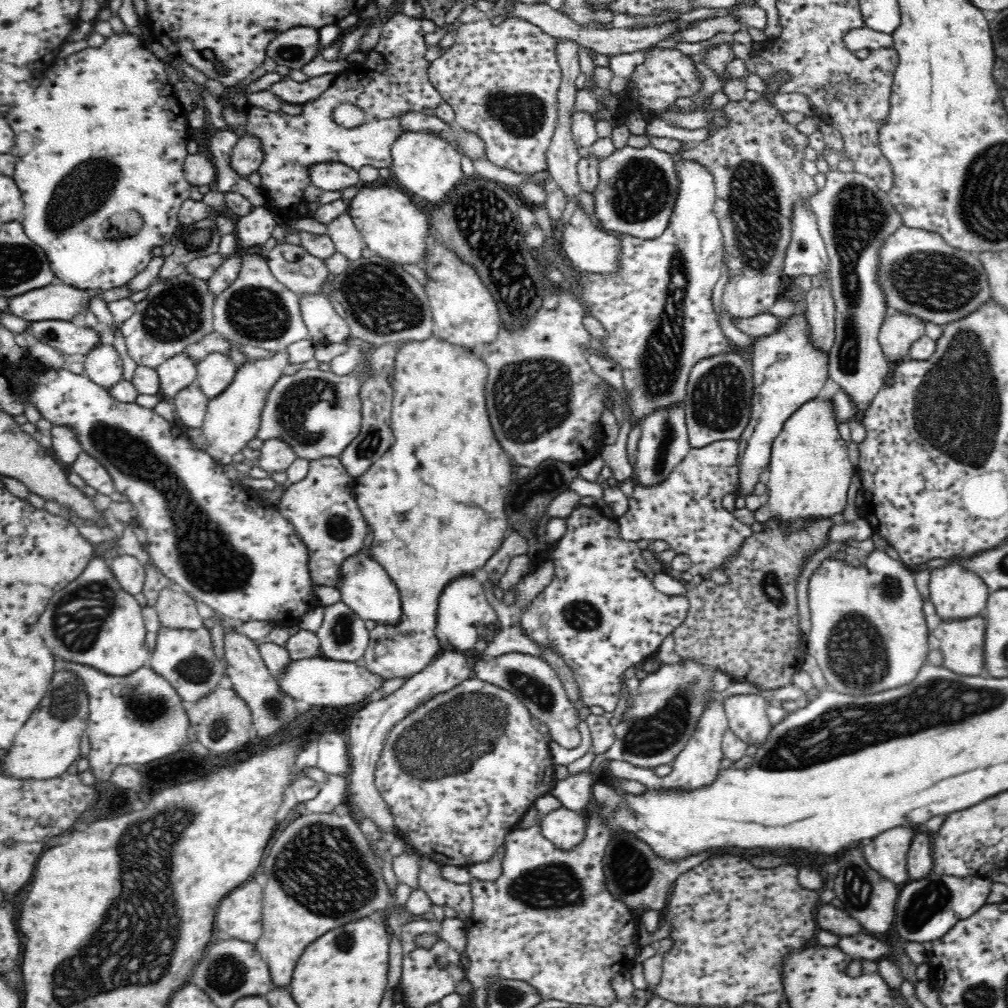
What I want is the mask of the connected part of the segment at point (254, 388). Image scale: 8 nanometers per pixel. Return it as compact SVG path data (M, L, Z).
M286 349L275 352L266 358L248 357L244 364L237 368L234 380L224 392L209 400L207 413L201 426L206 440L207 453L222 465L234 462L234 456L246 448L249 440L256 438L260 426L260 414L264 408L264 400L272 386L282 376L283 370L289 364Z

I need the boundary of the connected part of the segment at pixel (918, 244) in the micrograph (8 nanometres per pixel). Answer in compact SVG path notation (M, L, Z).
M906 225L879 250L879 283L888 307L942 326L974 313L991 298L985 268L975 253L950 246L936 232Z

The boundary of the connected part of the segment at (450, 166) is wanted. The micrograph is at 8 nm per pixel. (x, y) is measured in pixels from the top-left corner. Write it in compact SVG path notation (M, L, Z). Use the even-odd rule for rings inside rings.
M403 131L391 146L391 157L391 175L395 176L405 189L408 188L412 194L422 196L428 202L442 200L450 189L464 180L460 162L462 154L457 147L435 132Z

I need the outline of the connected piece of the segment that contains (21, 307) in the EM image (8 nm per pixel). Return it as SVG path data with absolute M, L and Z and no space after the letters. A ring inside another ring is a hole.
M56 282L52 285L46 285L42 288L35 288L25 292L24 294L14 296L14 298L8 299L8 313L14 314L27 321L41 321L41 320L63 320L72 321L73 318L78 315L84 308L90 311L90 302L98 297L102 298L102 294L105 290L89 289L80 290L73 286L68 286L64 283Z

